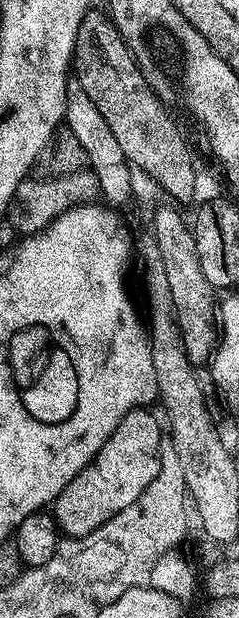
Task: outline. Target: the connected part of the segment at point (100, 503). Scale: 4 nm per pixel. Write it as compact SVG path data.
M147 407L130 409L117 423L117 431L105 439L101 451L74 479L61 491L61 495L53 502L53 516L60 530L67 537L84 537L101 527L117 511L125 511L135 500L157 479L157 471L161 467L161 443L165 433L159 430L159 421Z

